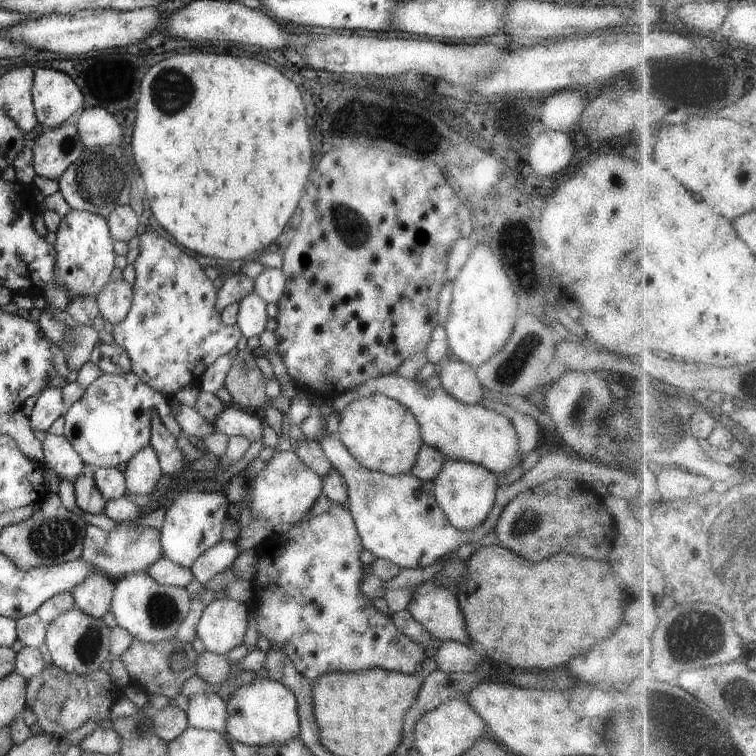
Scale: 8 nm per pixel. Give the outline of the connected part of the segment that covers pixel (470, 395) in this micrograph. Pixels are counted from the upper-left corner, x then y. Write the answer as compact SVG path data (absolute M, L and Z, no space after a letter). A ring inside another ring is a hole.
M450 358L438 372L442 388L452 398L464 404L481 404L485 389L478 380L475 369L464 361Z

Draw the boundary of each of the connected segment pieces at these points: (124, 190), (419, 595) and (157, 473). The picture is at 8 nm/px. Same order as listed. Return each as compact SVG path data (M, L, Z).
M98 146L85 149L58 180L59 191L70 208L88 211L108 218L116 206L128 205L132 181L136 178L133 156L118 146Z
M433 580L423 581L416 585L416 592L414 592L412 602L408 604L407 609L440 643L458 641L473 646L472 640L468 638L464 616L460 612L460 604L458 604L458 598L456 598L454 590L439 586Z
M146 446L146 448L138 450L126 465L126 470L123 473L127 484L127 492L140 494L140 496L142 494L152 494L163 474L154 448Z

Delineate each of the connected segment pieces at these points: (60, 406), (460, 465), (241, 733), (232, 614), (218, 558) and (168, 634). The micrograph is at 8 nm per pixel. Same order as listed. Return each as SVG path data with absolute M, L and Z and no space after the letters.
M58 387L45 388L28 405L31 429L47 432L54 421L63 416L64 409L62 390Z
M446 458L444 466L440 468L440 474L436 474L432 482L434 486L434 490L431 491L432 496L454 528L461 531L472 530L484 524L484 520L492 513L498 488L497 474L494 471L480 464Z
M256 677L237 688L226 701L228 720L224 733L231 740L248 746L284 744L288 740L299 738L300 718L296 708L296 696L288 687L282 685L281 681Z
M215 599L205 606L200 616L196 626L197 637L202 640L205 650L226 655L244 642L249 614L250 605L241 601Z
M222 539L216 546L209 548L203 552L194 564L188 568L192 572L192 576L200 582L203 587L206 582L210 582L213 576L220 574L222 570L226 570L228 566L234 564L234 560L241 554L241 550L236 548L235 541L227 541Z
M146 571L135 572L115 581L110 612L117 626L124 628L134 639L154 644L175 638L178 627L190 612L187 587L158 584Z

